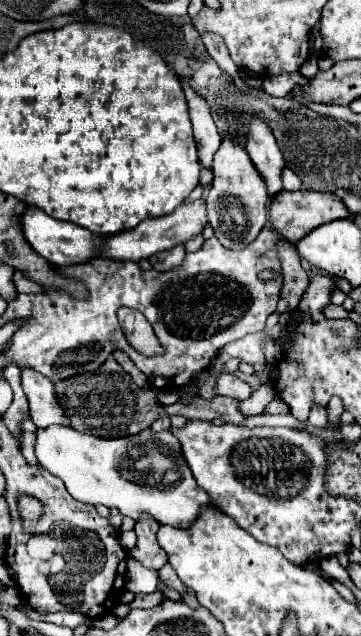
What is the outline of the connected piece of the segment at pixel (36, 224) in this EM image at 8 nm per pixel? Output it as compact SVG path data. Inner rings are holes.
M26 206L20 220L22 220L24 238L28 240L28 244L48 262L52 262L56 266L68 266L68 264L82 264L82 262L96 258L94 256L98 252L96 246L100 246L102 236L96 236L90 230L84 230L72 222L54 220L52 216L44 214L40 208L34 208L34 206Z

